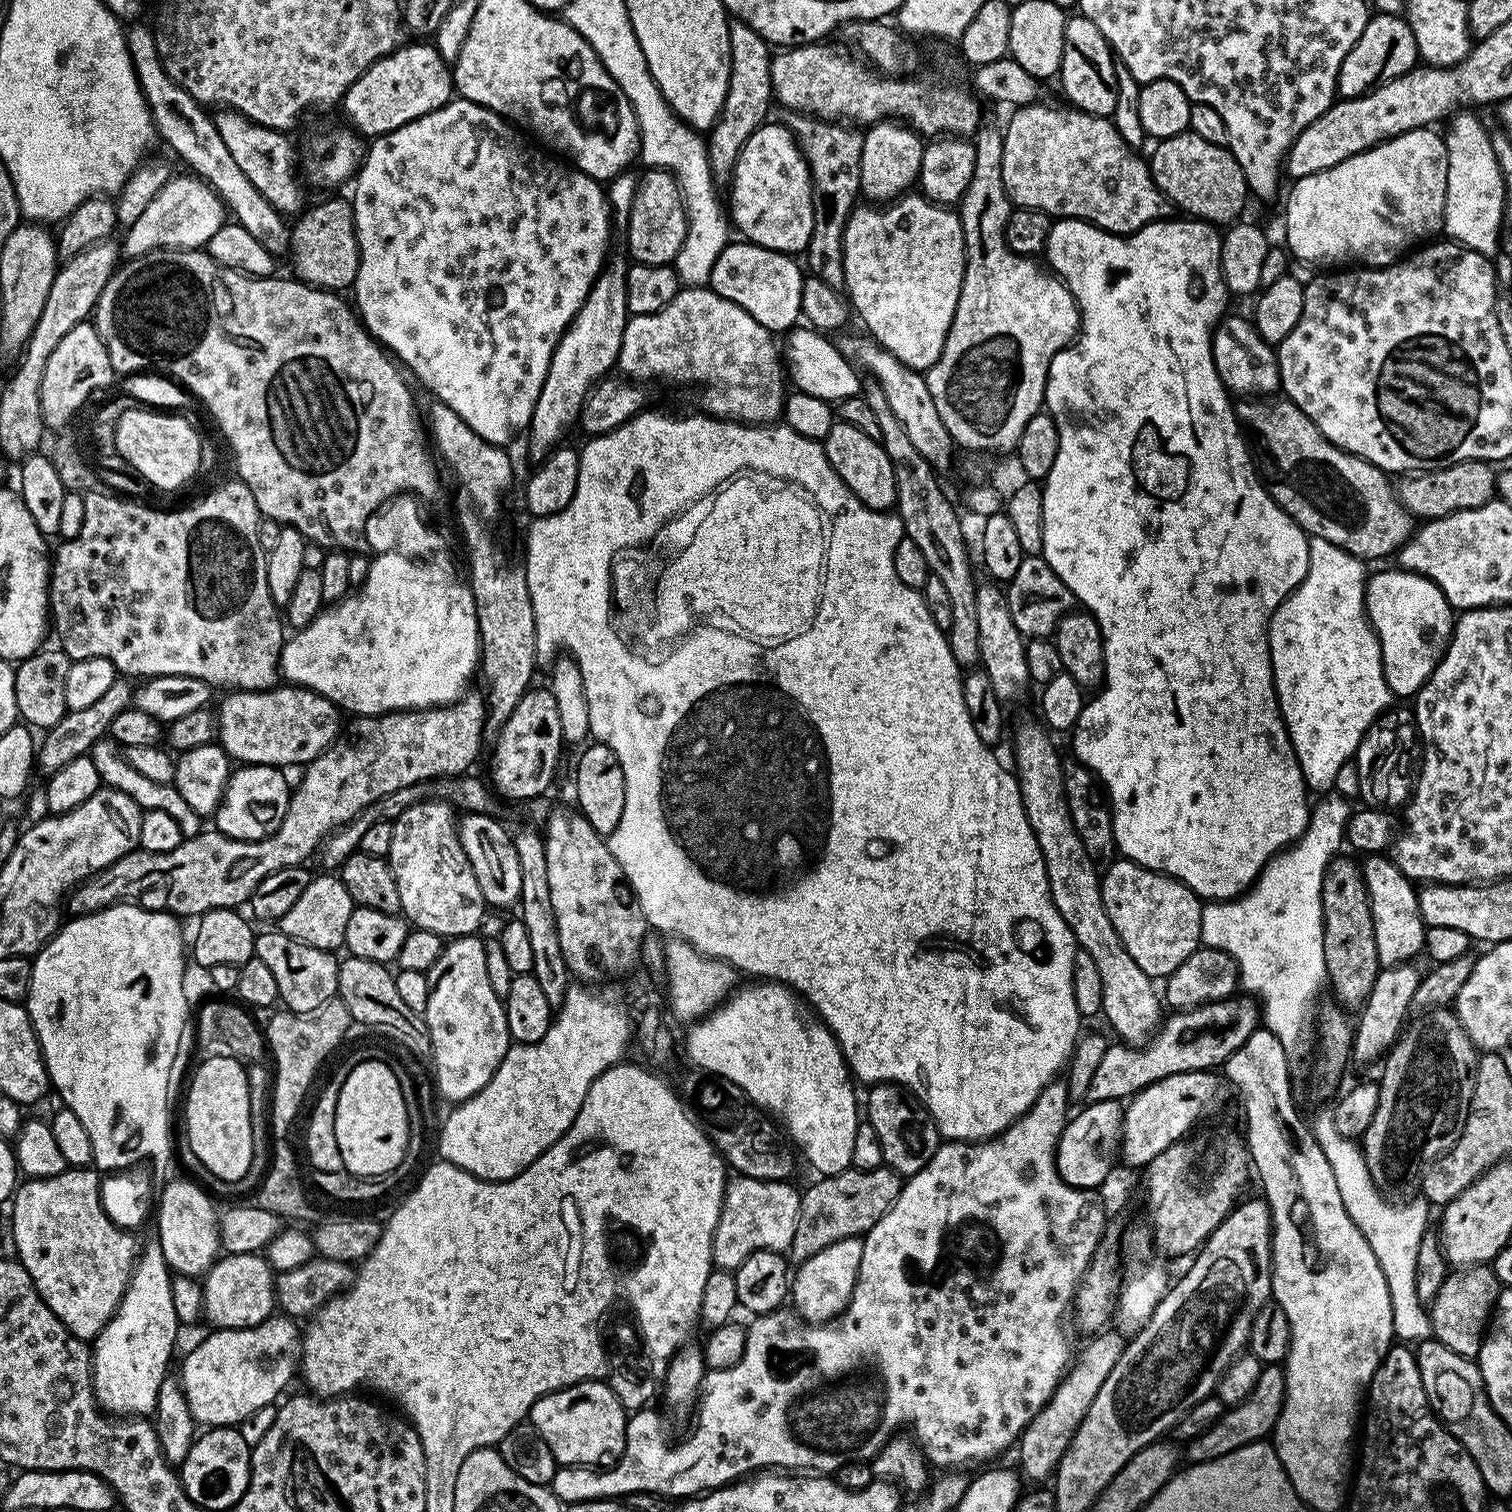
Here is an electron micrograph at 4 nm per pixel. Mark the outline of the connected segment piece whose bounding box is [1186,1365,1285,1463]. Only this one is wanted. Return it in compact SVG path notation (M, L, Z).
M1265 1365L1261 1371L1255 1390L1242 1403L1229 1407L1220 1419L1215 1421L1204 1433L1189 1441L1187 1445L1189 1461L1204 1463L1240 1448L1242 1445L1257 1443L1265 1439L1275 1429L1277 1418L1285 1398L1285 1378L1281 1365Z

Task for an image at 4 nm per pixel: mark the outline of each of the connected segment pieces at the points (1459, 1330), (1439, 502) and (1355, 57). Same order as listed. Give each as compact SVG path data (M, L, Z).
M1473 1266L1449 1271L1430 1305L1433 1337L1450 1350L1454 1350L1454 1354L1462 1354L1469 1358L1479 1357L1486 1329L1501 1291L1501 1282L1490 1266Z
M1467 460L1429 472L1404 474L1398 480L1398 495L1407 512L1416 518L1449 516L1462 510L1474 510L1496 496L1497 469L1487 460Z
M1381 12L1369 15L1366 30L1354 42L1350 54L1342 62L1336 79L1336 91L1341 97L1363 96L1372 91L1377 84L1392 80L1417 67L1418 55L1415 38L1408 21L1403 15Z

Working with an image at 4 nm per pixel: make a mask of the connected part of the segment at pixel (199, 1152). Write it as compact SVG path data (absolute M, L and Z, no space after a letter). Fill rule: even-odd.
M221 1056L201 1061L188 1084L188 1101L184 1104L188 1148L210 1175L232 1184L254 1168L248 1068L241 1061Z

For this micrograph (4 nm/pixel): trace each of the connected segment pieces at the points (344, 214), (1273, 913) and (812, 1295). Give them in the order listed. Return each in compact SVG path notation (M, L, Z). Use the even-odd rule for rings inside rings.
M351 199L344 200L324 200L321 204L316 204L307 210L299 213L298 219L291 225L291 251L292 268L295 279L311 284L313 288L325 290L345 290L351 289L358 274L360 265L360 243L356 237L356 227L354 226L354 210Z
M1335 790L1317 800L1320 801L1311 805L1308 825L1299 840L1276 853L1243 896L1208 902L1202 907L1203 947L1217 948L1234 958L1240 967L1240 988L1262 1002L1263 1027L1269 1028L1278 1042L1282 1042L1289 1058L1304 1056L1314 1048L1316 999L1320 987L1326 984L1323 875L1345 843L1348 820L1354 811L1353 801Z
M861 1237L840 1239L795 1269L790 1280L790 1300L791 1303L796 1303L795 1311L809 1324L826 1324L829 1320L837 1319L847 1308L854 1294L863 1249L864 1243Z

